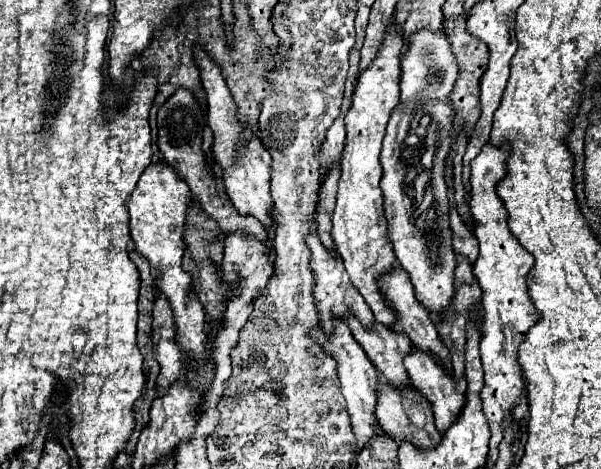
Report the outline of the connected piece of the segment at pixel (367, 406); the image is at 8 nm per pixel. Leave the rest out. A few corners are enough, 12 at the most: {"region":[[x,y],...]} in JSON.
{"region":[[347,322],[311,334],[337,360],[357,448],[373,438],[379,374]]}

